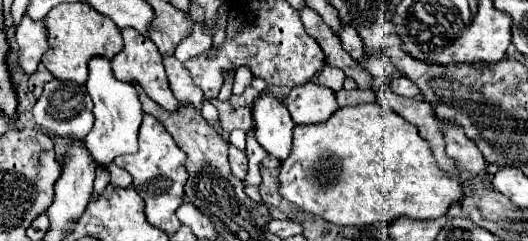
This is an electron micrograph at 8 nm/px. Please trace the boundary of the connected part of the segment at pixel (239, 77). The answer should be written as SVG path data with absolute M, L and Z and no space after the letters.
M238 68L236 70L236 78L234 78L234 94L244 94L250 88L252 82L252 74L248 68Z

